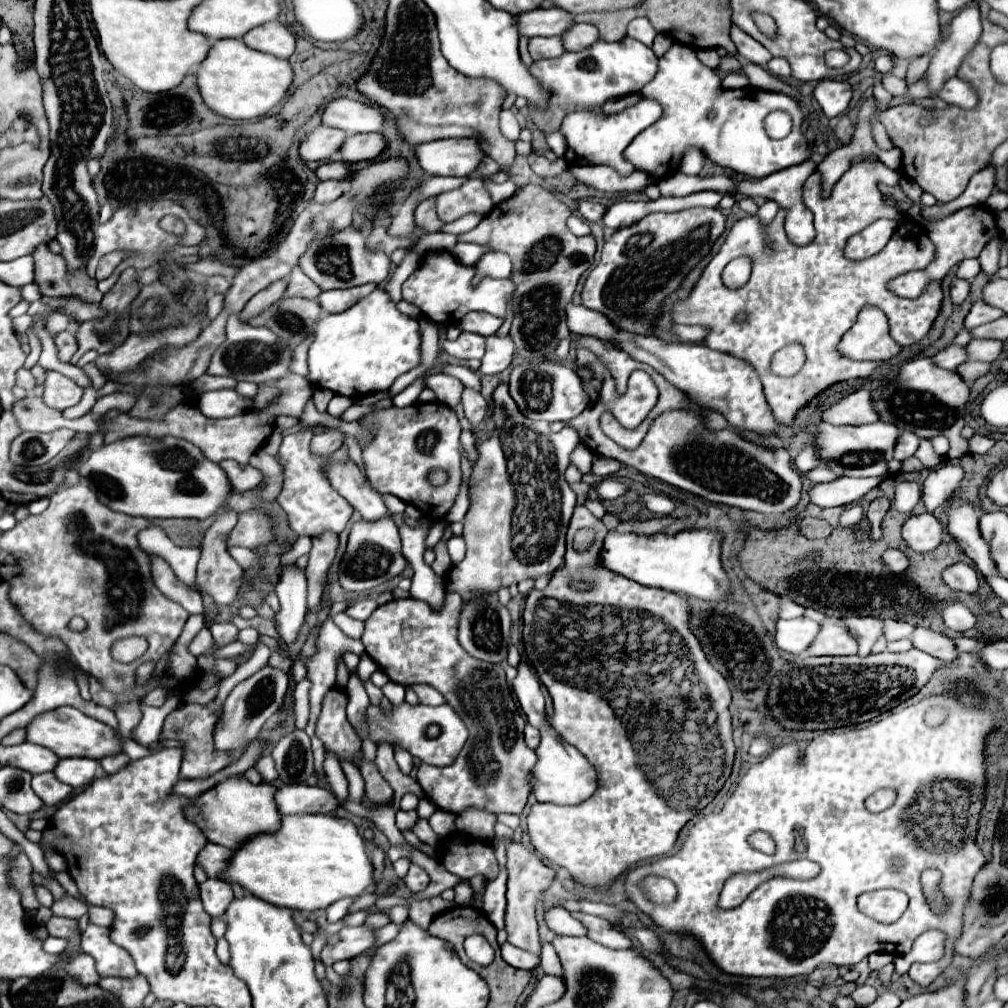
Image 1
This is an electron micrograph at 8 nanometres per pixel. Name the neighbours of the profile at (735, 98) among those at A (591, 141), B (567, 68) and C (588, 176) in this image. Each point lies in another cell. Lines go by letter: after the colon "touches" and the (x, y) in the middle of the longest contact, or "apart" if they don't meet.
A: touches (642, 130)
B: touches (653, 77)
C: touches (642, 170)

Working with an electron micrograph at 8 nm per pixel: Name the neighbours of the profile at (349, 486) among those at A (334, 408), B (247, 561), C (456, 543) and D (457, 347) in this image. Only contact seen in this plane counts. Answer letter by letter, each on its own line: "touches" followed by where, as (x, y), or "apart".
A: apart
B: apart
C: apart
D: apart

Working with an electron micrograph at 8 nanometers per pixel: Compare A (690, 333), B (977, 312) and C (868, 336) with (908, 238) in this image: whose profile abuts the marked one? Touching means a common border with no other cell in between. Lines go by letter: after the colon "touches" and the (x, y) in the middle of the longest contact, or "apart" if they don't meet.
A: touches (696, 324)
B: apart
C: touches (851, 327)

